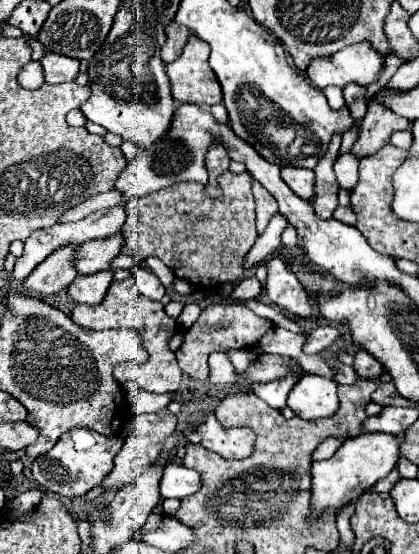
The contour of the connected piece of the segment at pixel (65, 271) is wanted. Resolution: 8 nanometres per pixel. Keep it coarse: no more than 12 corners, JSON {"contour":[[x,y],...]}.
{"contour":[[61,246],[25,280],[31,294],[51,296],[75,274],[75,250]]}

